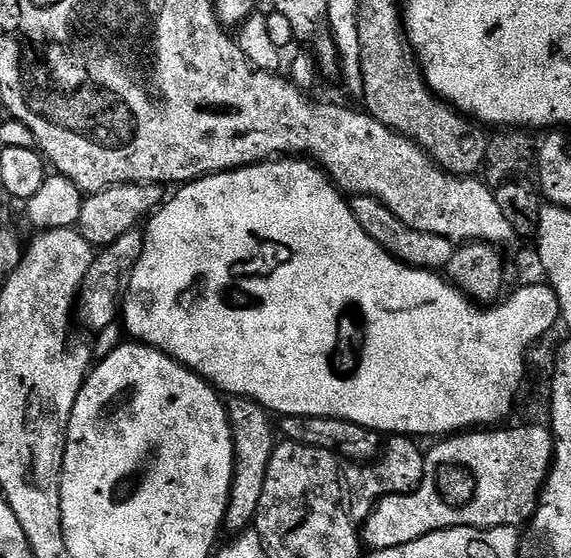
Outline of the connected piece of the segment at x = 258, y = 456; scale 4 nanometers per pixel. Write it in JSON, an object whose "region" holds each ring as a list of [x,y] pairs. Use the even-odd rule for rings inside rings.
{"region":[[[231,396],[228,401],[228,412],[230,414],[232,435],[234,436],[234,478],[232,479],[232,491],[228,499],[224,525],[227,530],[231,529],[232,534],[239,535],[253,526],[254,517],[258,513],[260,495],[264,495],[264,479],[268,475],[268,463],[274,454],[276,425],[275,422],[274,425],[270,422],[272,417],[268,410],[259,401],[253,401],[251,397]]]}

